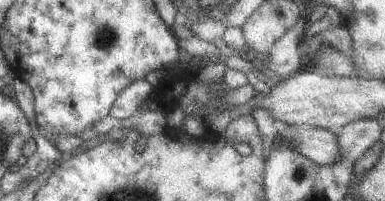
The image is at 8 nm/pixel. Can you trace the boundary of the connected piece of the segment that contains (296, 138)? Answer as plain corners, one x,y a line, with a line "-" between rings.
275,121
275,129
271,151
275,147
291,147
295,153
313,161
315,165
329,165
339,153
335,131
313,129
307,125
285,125
281,121

